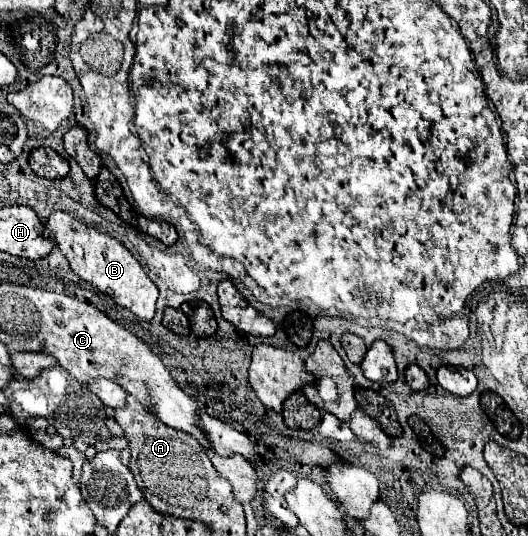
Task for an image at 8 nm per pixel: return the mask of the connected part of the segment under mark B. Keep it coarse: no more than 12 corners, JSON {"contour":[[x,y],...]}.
{"contour":[[70,213],[46,221],[80,279],[140,319],[158,289],[118,239]]}

